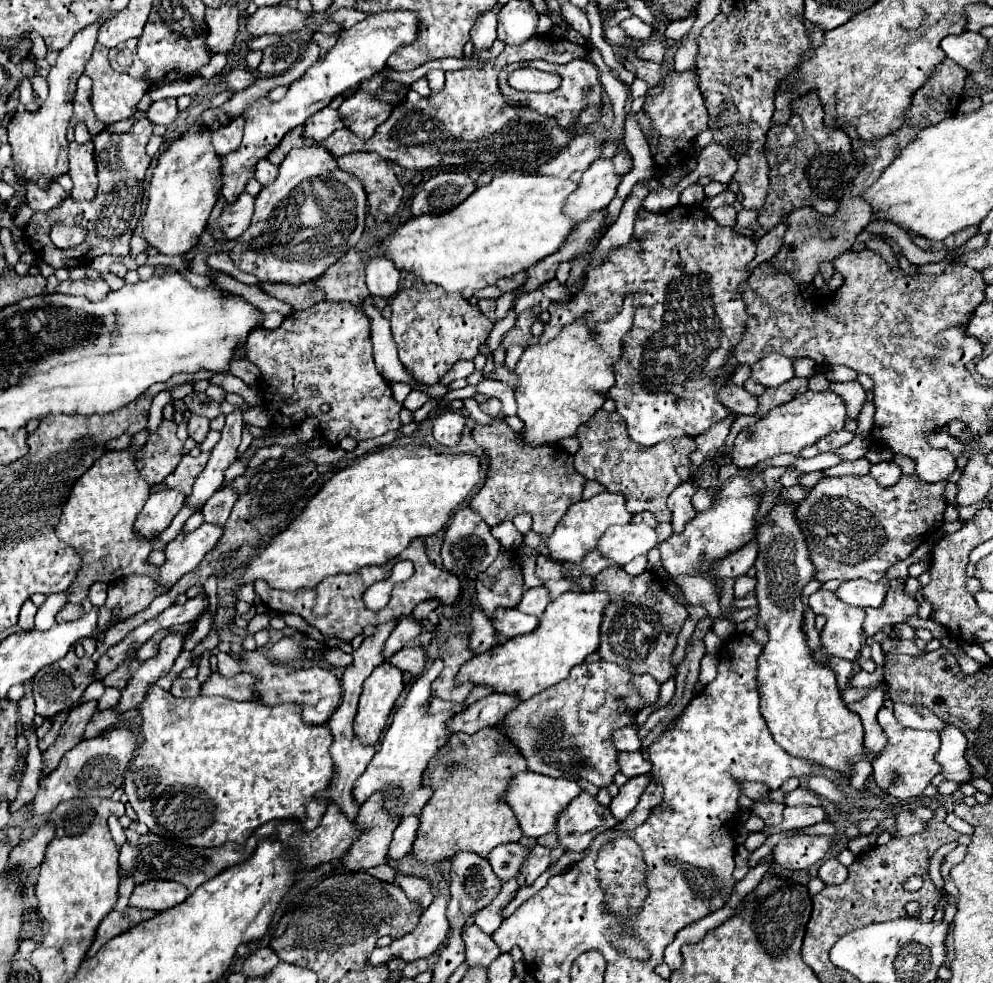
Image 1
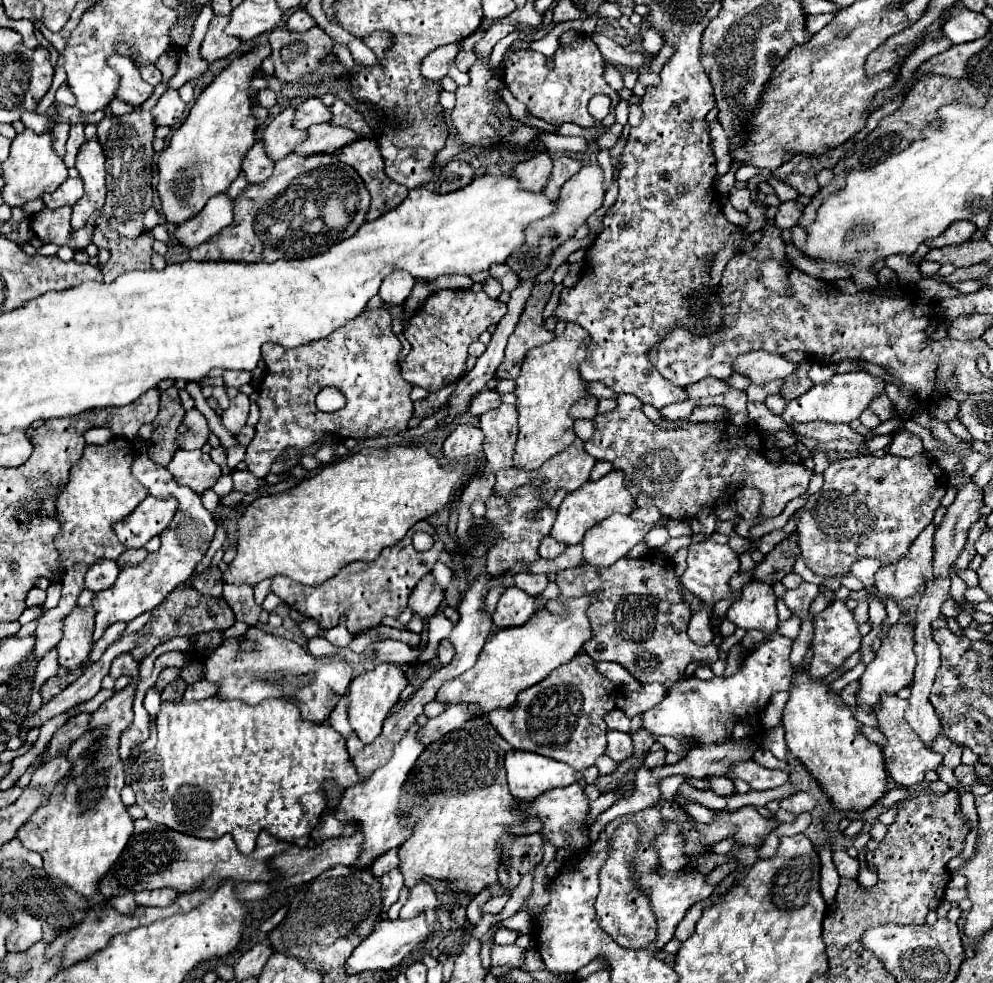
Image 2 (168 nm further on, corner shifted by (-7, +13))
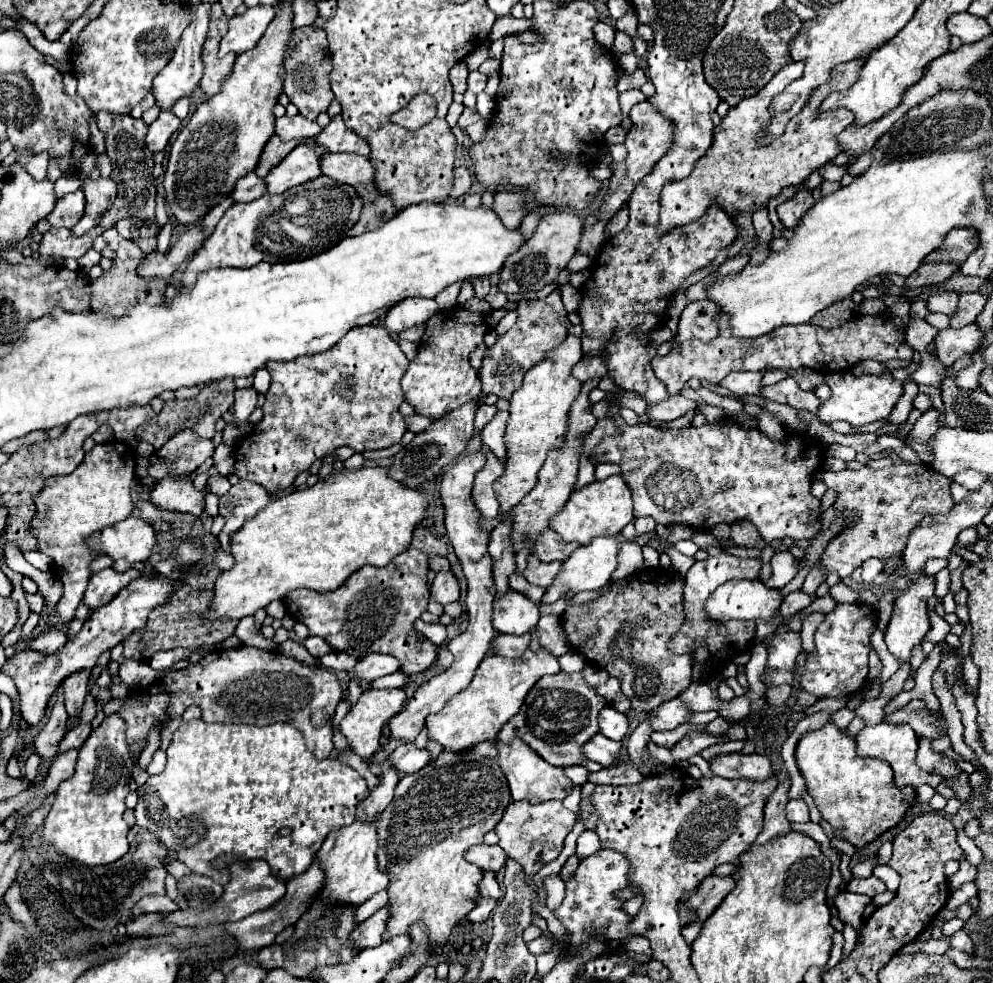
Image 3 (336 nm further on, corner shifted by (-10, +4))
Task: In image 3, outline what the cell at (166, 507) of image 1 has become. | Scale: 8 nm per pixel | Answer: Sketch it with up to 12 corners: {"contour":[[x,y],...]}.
{"contour":[[125,518],[91,534],[91,552],[113,558],[115,572],[145,562],[155,530]]}

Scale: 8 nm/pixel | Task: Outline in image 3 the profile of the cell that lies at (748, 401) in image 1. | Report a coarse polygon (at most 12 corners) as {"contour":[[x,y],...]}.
{"contour":[[669,396],[661,404],[647,404],[651,420],[671,422],[697,402]]}

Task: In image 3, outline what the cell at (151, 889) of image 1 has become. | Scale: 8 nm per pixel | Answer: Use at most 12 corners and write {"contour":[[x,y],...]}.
{"contour":[[145,896],[133,916],[175,912],[179,906],[169,896]]}

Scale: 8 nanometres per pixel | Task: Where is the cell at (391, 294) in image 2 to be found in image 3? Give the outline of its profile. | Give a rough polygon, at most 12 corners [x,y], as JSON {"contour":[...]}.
{"contour":[[401,300],[387,312],[385,326],[399,334],[425,324],[437,312],[435,300]]}

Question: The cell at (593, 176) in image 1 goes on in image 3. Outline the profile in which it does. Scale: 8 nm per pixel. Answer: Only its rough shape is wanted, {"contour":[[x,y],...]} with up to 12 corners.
{"contour":[[543,216],[505,260],[499,290],[525,294],[553,282],[573,258],[581,220]]}

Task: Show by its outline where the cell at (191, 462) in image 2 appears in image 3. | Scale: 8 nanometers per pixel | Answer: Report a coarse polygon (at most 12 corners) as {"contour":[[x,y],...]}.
{"contour":[[191,476],[163,478],[151,502],[161,510],[201,516],[207,490]]}

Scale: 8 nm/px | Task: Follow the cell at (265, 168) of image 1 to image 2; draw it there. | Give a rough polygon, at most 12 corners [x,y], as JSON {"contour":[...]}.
{"contour":[[260,137],[248,151],[242,171],[252,183],[272,175],[274,161]]}

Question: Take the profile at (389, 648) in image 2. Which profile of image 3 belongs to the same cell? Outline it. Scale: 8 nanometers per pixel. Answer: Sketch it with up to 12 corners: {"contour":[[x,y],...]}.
{"contour":[[371,654],[347,670],[349,680],[373,682],[399,670],[399,660]]}

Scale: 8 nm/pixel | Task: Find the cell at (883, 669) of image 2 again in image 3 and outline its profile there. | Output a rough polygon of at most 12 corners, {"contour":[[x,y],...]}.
{"contour":[[921,574],[897,596],[885,644],[899,662],[929,632],[935,576]]}

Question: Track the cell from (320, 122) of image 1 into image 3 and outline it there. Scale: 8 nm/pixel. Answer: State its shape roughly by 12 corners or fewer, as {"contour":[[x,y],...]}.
{"contour":[[303,116],[277,118],[281,140],[303,140],[321,132]]}

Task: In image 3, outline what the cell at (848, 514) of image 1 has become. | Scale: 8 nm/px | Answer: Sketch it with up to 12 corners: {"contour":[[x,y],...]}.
{"contour":[[929,464],[823,472],[857,522],[821,562],[841,580],[903,552],[925,516],[955,504]]}

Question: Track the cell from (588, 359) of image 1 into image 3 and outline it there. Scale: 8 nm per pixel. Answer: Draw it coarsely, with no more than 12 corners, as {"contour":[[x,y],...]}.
{"contour":[[567,336],[513,392],[505,472],[493,484],[507,514],[565,442],[581,392]]}

